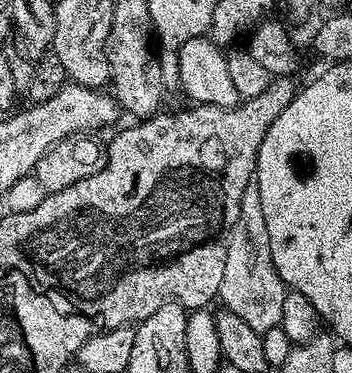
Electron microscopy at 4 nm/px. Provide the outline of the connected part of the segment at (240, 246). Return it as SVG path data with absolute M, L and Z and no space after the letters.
M255 190L247 191L239 206L239 218L235 218L235 226L231 226L229 231L227 266L223 269L220 303L243 318L253 330L263 334L280 325L286 291L285 283L279 278L271 258L271 238L267 238L267 222L263 219L259 194Z

